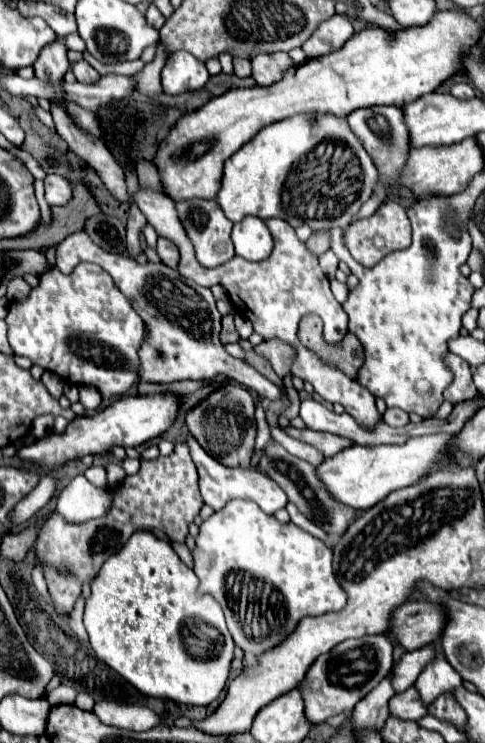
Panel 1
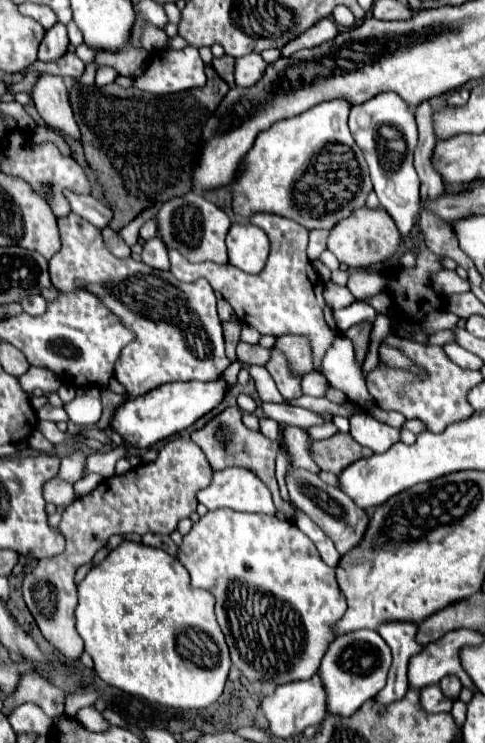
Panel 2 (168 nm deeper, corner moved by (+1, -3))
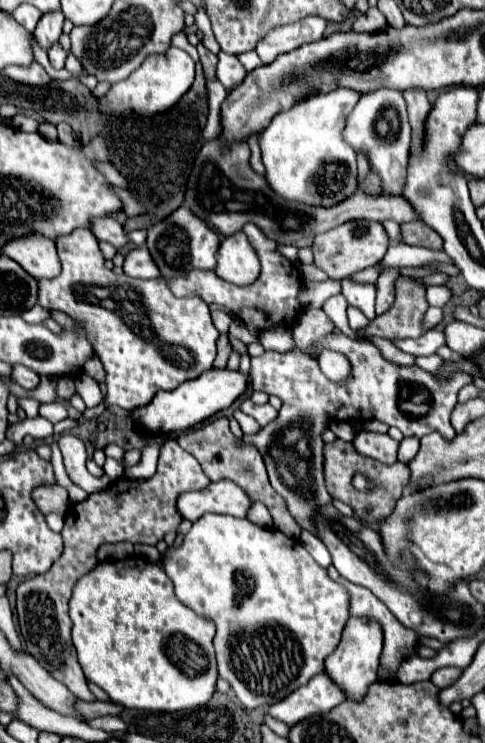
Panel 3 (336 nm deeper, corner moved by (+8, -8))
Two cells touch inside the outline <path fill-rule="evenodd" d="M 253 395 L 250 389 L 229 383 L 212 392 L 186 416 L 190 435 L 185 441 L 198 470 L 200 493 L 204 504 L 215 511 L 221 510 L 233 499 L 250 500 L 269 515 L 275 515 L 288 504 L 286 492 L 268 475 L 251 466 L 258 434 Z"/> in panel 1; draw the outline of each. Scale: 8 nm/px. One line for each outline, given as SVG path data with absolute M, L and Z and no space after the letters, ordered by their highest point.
M237 383L212 392L206 400L187 413L186 425L199 446L223 466L252 469L251 458L256 450L256 402L250 389Z
M189 435L185 441L189 445L193 463L198 470L198 484L204 504L208 504L213 510L221 510L227 502L241 499L254 502L265 514L275 515L275 512L284 509L285 505L288 504L286 492L283 492L283 489L262 471L257 470L257 468L223 466L199 446L193 435Z

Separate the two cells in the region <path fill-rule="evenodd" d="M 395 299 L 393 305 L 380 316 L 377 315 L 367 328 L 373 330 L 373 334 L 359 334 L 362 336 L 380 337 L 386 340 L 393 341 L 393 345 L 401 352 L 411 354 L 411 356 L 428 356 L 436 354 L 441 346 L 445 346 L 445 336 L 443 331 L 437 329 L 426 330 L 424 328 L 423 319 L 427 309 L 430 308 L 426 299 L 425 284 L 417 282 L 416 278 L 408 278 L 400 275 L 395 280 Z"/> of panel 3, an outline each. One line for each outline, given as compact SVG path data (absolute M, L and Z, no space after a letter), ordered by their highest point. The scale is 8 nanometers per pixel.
M400 275L394 286L393 305L384 314L377 315L367 326L373 330L373 334L359 334L358 338L373 336L397 341L417 339L425 334L423 319L430 308L425 284L417 282L416 278Z
M430 329L417 339L397 339L393 341L393 345L401 352L419 357L436 354L438 349L446 344L443 331Z

